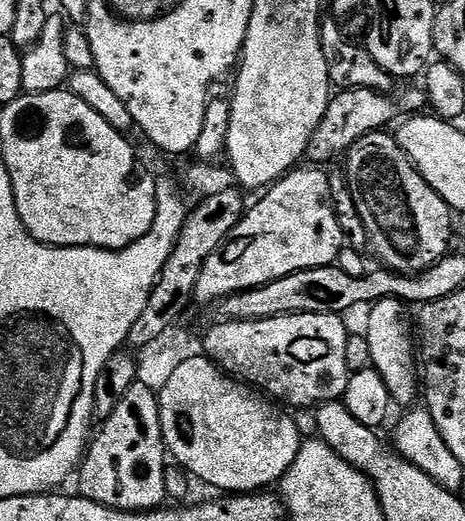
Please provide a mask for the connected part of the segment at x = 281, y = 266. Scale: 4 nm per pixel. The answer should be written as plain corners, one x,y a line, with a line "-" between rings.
296,168
284,174
255,207
231,229
227,239
204,260
194,301
218,304
231,294
261,288
298,270
333,266
345,241
330,198
328,171

